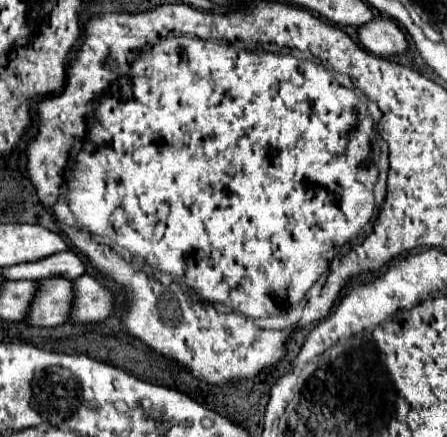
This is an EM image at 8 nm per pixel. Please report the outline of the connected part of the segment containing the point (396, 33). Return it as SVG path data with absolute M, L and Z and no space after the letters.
M374 19L358 29L360 43L380 57L394 57L408 51L408 41L394 21Z

